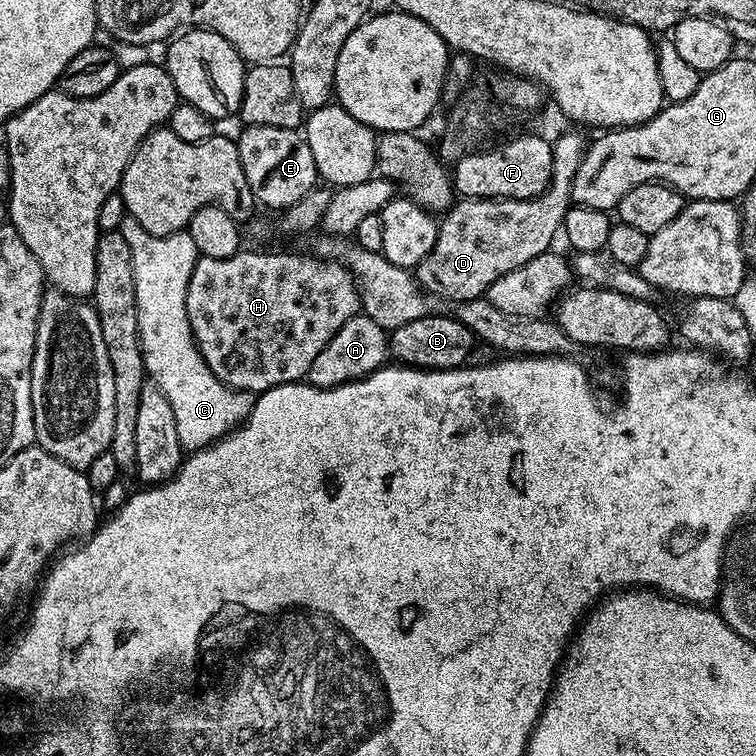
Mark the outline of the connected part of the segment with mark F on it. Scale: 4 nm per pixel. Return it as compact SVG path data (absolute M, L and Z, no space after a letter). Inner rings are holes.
M516 136L485 152L469 151L451 169L452 187L469 200L534 200L552 180L552 144L540 136Z

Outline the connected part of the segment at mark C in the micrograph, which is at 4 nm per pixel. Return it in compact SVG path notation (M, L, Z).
M130 215L124 218L122 231L126 243L130 246L134 266L138 330L144 370L150 377L151 383L157 384L166 394L166 400L174 410L174 426L178 426L178 442L189 453L194 453L240 427L252 412L254 396L253 393L239 392L238 389L223 384L210 370L210 366L206 366L200 347L192 336L192 327L186 314L186 290L190 282L190 274L194 274L194 266L198 259L194 238L190 238L186 230L169 236L155 236L142 230L142 224Z

